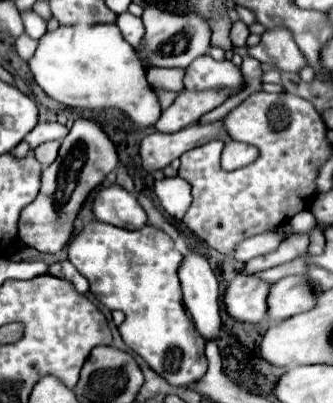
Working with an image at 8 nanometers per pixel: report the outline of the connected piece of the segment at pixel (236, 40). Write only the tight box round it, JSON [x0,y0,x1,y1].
[231,21,249,47]

